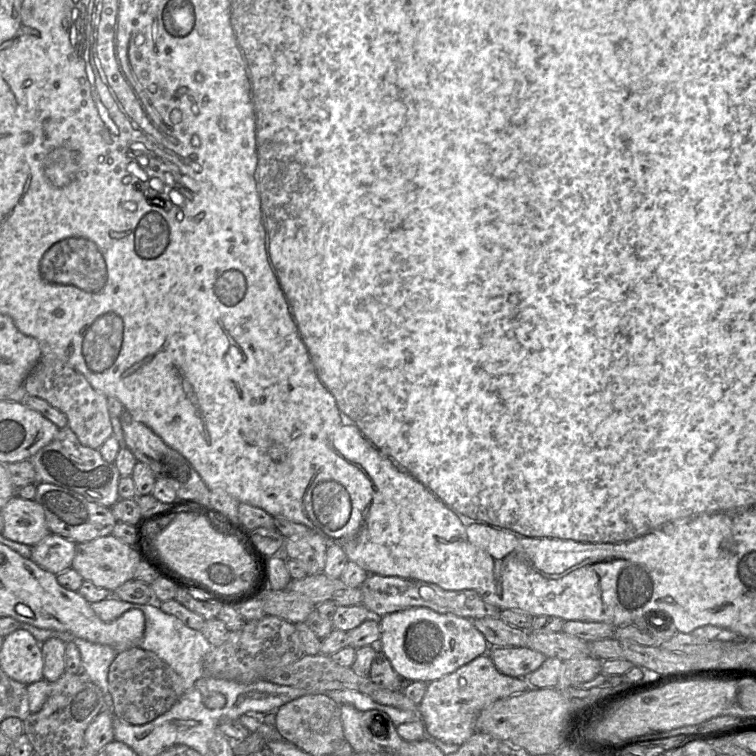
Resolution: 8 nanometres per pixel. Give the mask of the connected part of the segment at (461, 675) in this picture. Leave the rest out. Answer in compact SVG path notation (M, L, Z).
M481 655L456 671L427 683L425 695L417 706L426 736L461 746L476 730L480 712L494 701L522 693L528 689L523 678L500 673L489 655Z

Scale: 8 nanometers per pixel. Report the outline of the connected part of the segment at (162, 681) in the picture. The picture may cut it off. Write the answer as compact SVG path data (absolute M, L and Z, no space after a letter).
M133 647L118 652L108 671L113 715L132 725L146 724L166 713L183 695L183 679L155 653Z

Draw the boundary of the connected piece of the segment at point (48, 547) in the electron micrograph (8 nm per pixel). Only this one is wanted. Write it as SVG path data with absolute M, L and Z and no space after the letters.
M50 533L32 547L31 557L42 569L55 575L72 568L76 544L62 536Z

